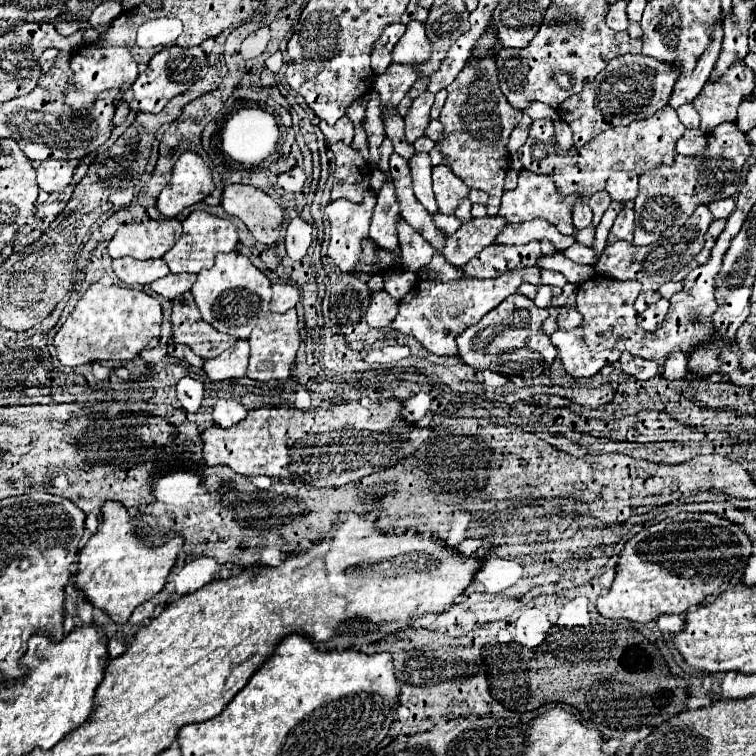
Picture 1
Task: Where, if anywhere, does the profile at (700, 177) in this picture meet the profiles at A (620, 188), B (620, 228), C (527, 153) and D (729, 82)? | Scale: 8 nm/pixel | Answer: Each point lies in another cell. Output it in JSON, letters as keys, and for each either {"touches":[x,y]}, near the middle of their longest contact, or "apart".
{"A":{"touches":[638,188]},"B":{"touches":[633,221]},"C":{"touches":[658,166]},"D":{"touches":[721,124]}}

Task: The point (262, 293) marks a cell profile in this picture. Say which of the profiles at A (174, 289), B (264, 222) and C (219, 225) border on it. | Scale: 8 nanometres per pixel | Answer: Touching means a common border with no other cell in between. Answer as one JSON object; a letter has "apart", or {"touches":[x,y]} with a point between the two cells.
{"A":{"touches":[194,282]},"B":"apart","C":{"touches":[215,260]}}

